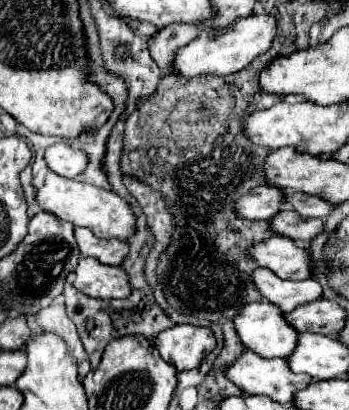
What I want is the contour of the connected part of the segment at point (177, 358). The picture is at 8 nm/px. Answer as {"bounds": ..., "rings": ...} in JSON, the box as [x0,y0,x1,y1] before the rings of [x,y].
{"bounds":[151,325,215,371],"rings":[[[173,325],[153,337],[151,345],[167,363],[175,365],[179,371],[185,371],[195,369],[201,359],[215,349],[215,337],[207,327]]]}

